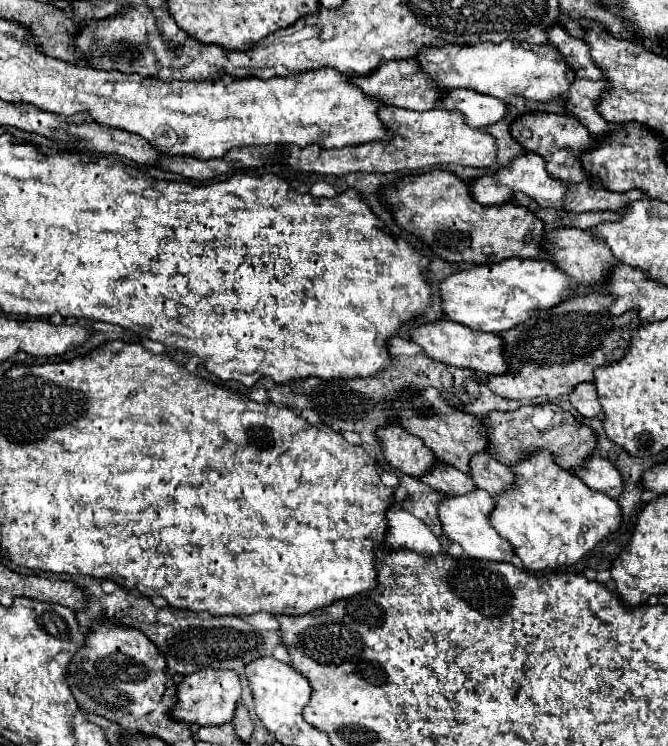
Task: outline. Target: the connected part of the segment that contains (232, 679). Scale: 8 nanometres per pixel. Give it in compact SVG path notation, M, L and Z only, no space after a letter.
M196 670L186 674L182 682L176 684L176 704L170 710L170 716L176 722L188 722L196 726L226 724L234 716L234 708L240 702L240 692L240 678L232 670Z

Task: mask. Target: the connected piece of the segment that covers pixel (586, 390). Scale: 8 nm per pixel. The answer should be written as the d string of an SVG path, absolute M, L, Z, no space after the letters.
M578 384L570 392L568 400L584 418L600 416L600 404L598 404L598 398L596 398L596 392L594 392L592 384Z

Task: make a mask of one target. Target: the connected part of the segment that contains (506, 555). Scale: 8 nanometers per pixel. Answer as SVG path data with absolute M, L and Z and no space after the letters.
M476 488L468 494L462 494L462 496L446 496L438 504L438 518L442 522L442 532L448 540L458 542L470 558L492 560L492 562L510 562L514 556L514 552L510 550L510 542L506 542L504 538L498 538L496 530L488 522L492 506L494 506L492 496L480 488Z

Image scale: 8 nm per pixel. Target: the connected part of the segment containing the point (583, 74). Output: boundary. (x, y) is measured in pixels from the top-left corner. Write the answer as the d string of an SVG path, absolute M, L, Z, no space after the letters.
M558 24L546 28L546 34L548 34L548 42L558 48L564 62L568 64L570 70L574 70L574 74L578 78L602 80L602 74L600 74L598 66L594 66L594 62L590 62L586 42L582 42L578 38L572 38L570 34L564 34L562 26L558 26Z

